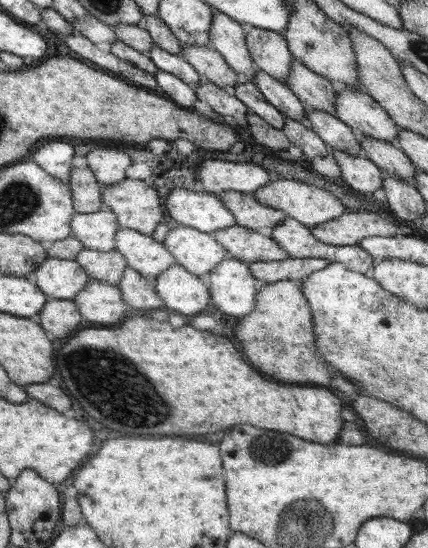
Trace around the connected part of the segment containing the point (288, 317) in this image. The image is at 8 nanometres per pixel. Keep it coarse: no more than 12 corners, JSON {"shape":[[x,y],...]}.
{"shape":[[300,281],[262,283],[235,320],[242,352],[286,384],[350,382],[318,354]]}

